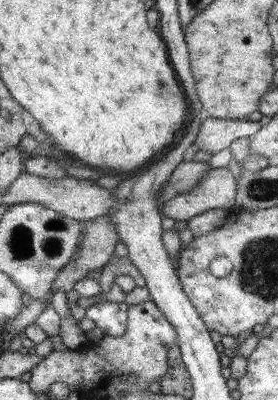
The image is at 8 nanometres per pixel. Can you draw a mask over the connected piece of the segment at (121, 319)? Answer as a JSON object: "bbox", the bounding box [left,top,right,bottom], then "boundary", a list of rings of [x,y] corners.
{"bbox":[84,300,128,338],"boundary":[[[100,300],[87,307],[84,316],[92,320],[103,334],[117,338],[126,332],[128,307],[126,303]]]}

